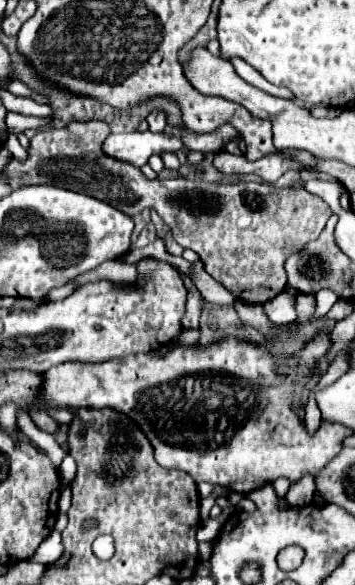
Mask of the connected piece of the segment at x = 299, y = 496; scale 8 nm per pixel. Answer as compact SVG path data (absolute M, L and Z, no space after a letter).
M303 476L303 480L299 480L299 484L291 486L285 500L289 506L307 506L313 500L313 492L315 492L313 476Z

